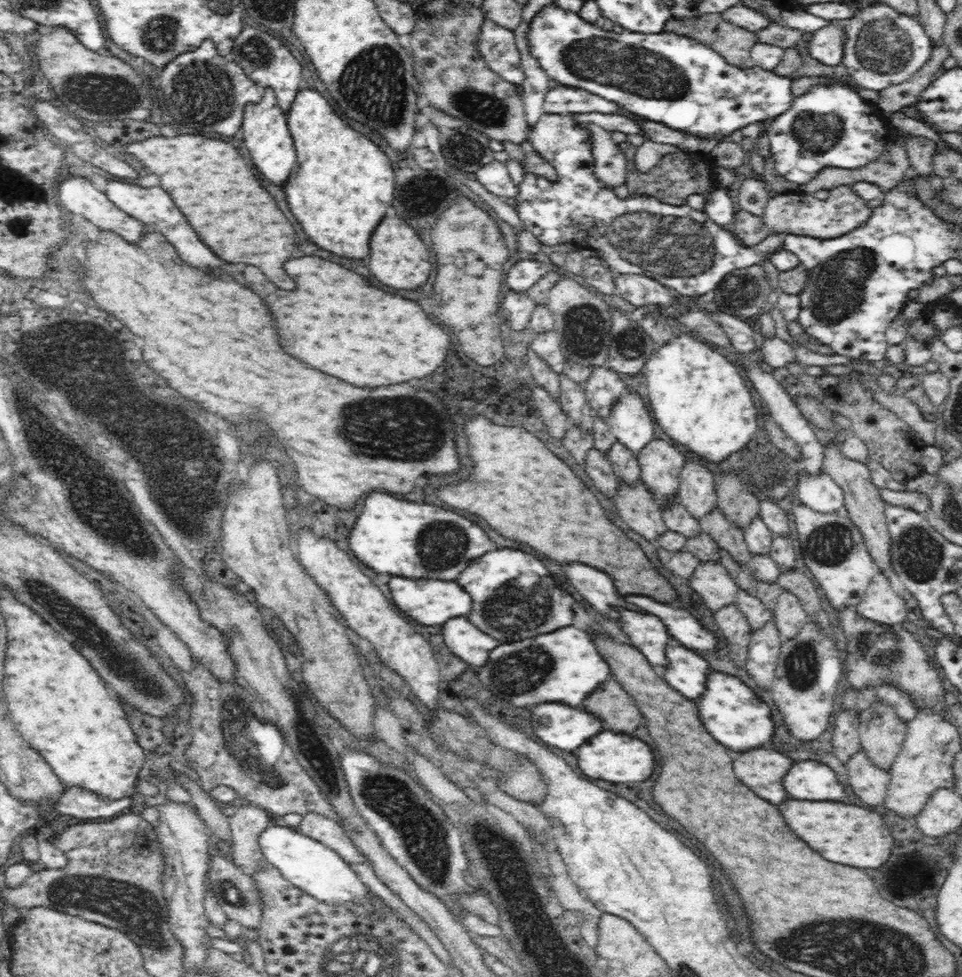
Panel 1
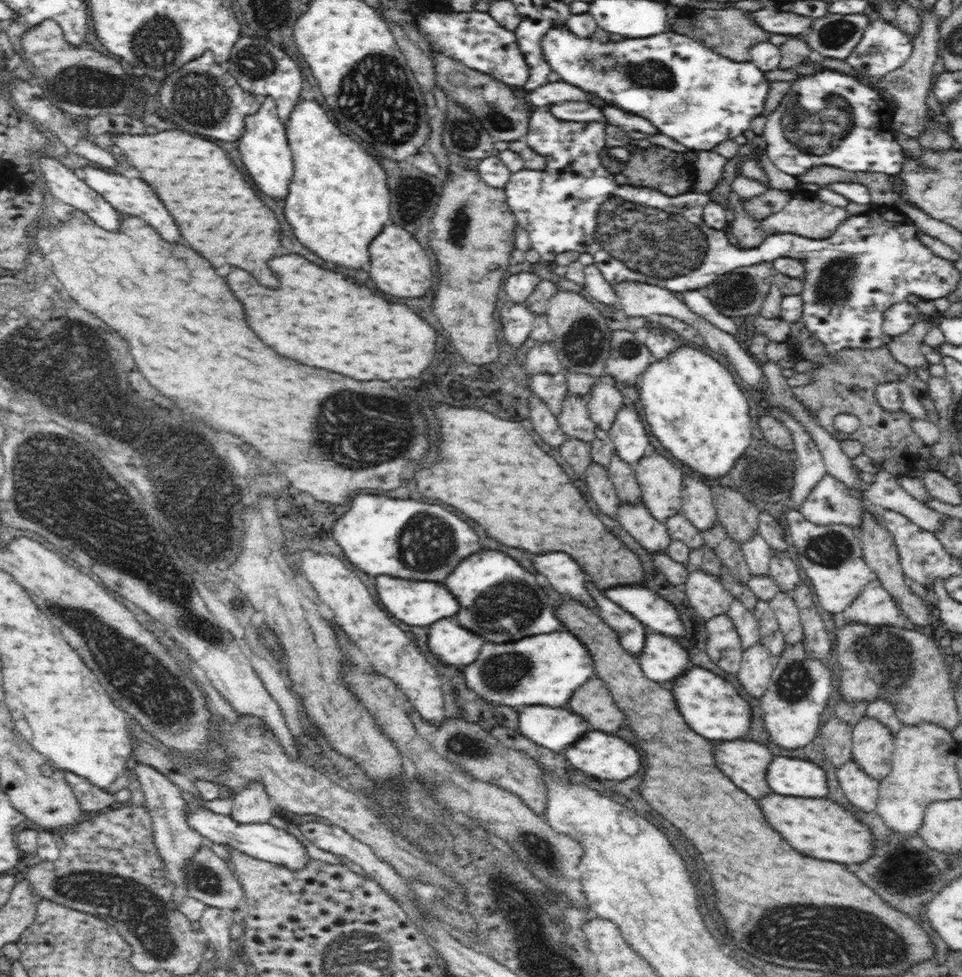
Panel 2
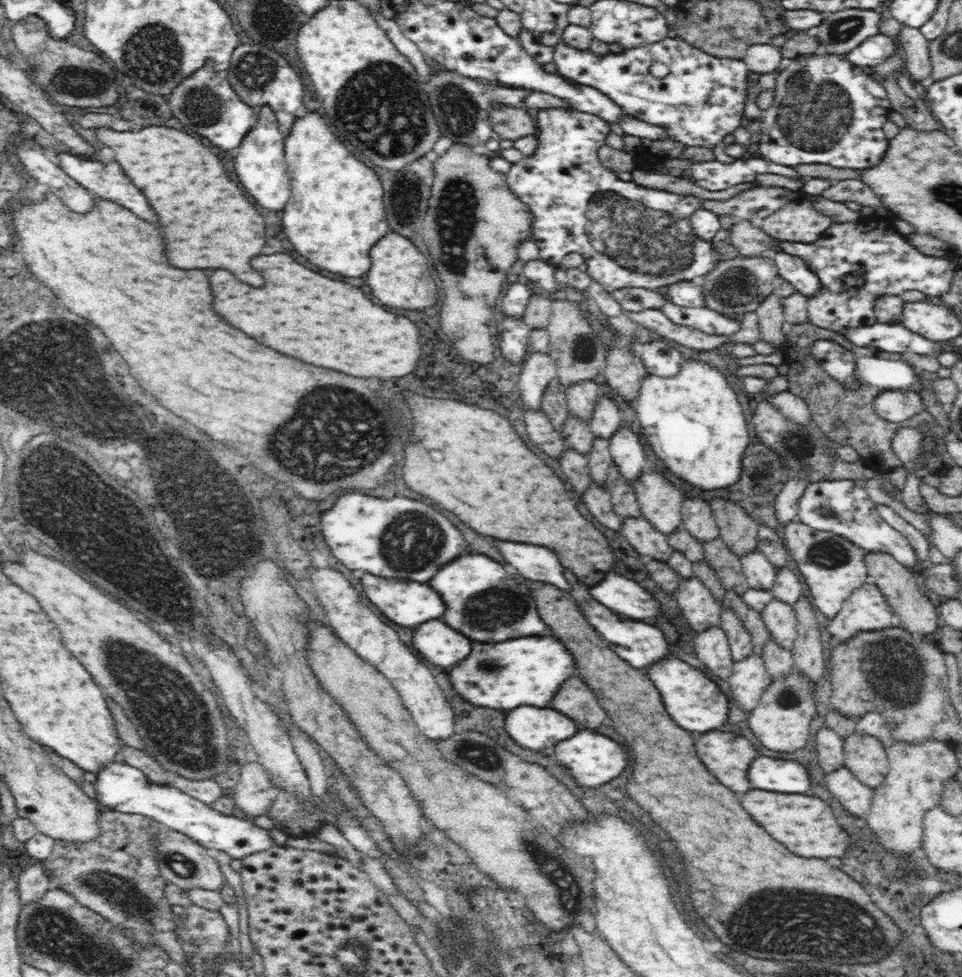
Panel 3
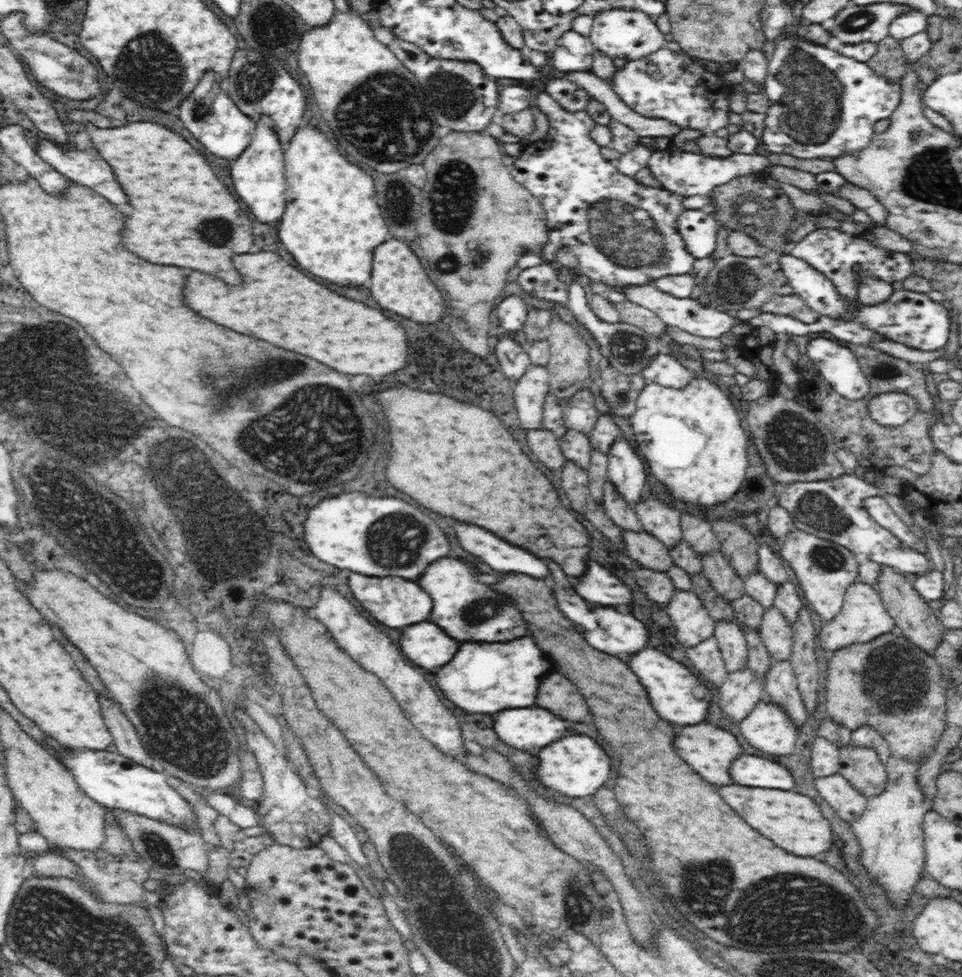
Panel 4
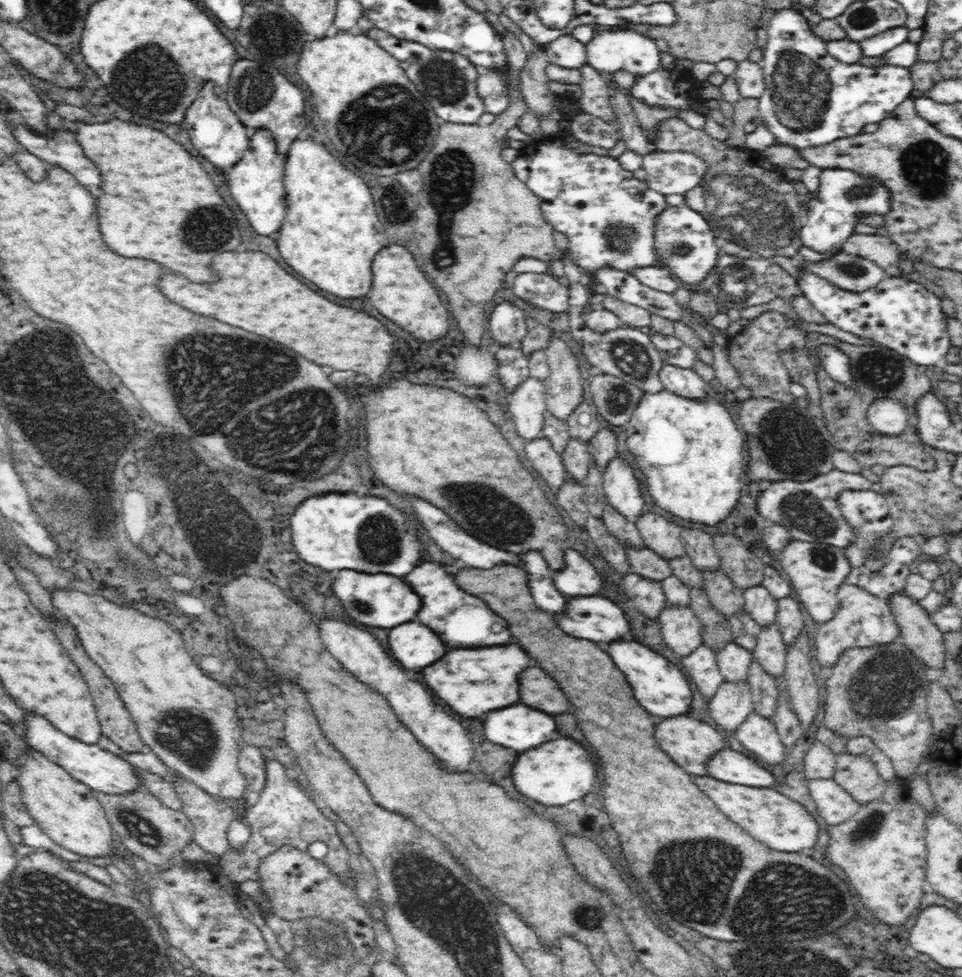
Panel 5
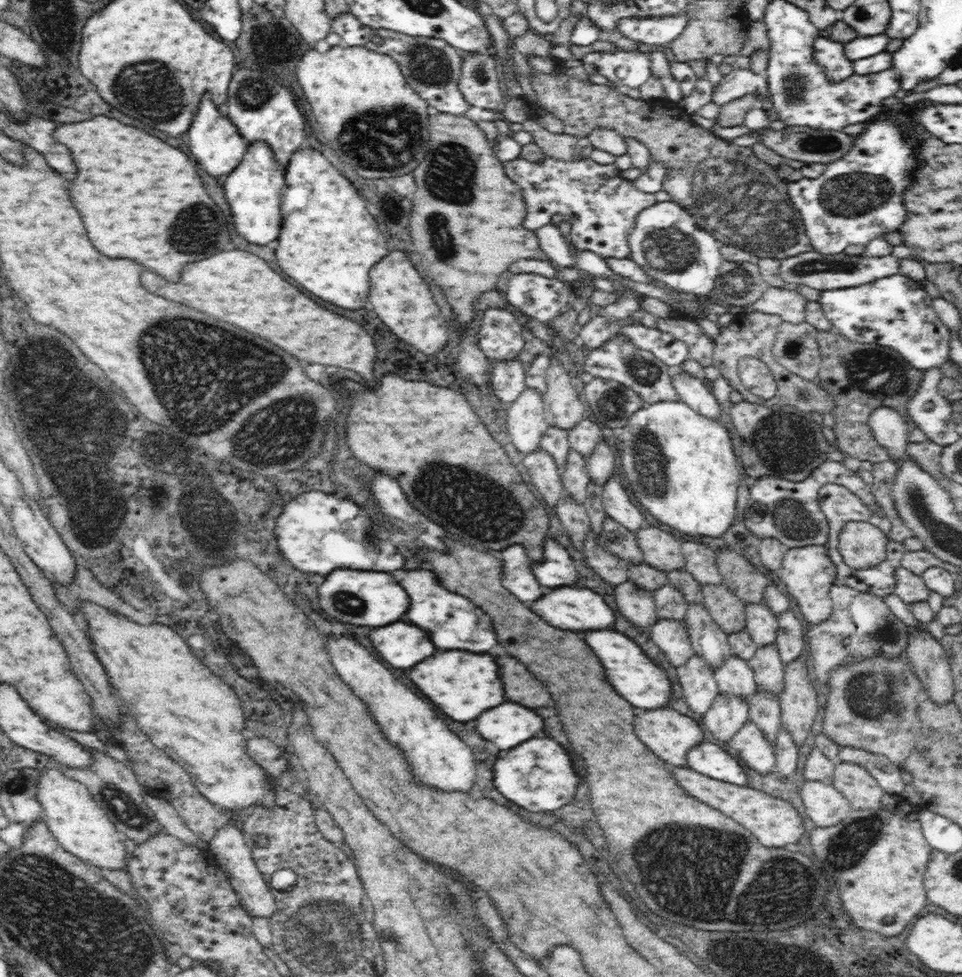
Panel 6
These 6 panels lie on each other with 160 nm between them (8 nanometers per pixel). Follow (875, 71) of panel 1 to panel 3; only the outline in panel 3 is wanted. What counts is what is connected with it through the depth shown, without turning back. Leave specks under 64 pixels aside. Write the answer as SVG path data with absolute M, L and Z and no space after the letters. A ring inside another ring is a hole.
M879 32L866 38L860 46L847 52L843 57L859 67L876 66L886 60L896 49L898 49L898 42Z

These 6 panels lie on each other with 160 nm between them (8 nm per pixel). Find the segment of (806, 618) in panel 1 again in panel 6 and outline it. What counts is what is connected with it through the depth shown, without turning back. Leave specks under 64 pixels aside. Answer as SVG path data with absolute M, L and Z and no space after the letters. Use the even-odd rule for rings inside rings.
M774 644L758 647L748 663L758 688L776 696L784 691L785 664Z

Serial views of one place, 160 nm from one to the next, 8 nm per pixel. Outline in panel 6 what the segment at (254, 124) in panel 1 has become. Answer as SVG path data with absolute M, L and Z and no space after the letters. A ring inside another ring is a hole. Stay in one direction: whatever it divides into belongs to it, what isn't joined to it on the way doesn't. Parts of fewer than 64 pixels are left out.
M252 142L235 169L224 182L226 200L234 218L236 232L252 242L252 244L268 244L278 238L278 232L282 228L282 216L280 216L280 198L284 188L284 167L280 164L266 142Z

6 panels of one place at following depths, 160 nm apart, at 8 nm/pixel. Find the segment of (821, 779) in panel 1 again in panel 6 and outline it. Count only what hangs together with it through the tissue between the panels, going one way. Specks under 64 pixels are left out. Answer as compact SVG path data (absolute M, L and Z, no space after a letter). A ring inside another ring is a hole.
M702 743L694 746L686 757L687 768L705 774L719 781L744 786L748 784L748 775L739 760L734 759L718 745Z

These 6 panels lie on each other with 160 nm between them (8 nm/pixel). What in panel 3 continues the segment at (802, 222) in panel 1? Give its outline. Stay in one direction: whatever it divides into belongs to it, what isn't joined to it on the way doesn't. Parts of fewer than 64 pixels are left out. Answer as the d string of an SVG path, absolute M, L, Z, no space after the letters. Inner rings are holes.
M809 203L786 204L764 219L761 229L780 241L812 243L832 226L832 221Z

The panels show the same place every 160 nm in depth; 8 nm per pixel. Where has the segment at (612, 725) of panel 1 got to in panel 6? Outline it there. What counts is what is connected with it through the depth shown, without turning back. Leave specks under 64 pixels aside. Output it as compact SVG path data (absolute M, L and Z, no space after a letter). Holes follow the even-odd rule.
M495 656L498 675L504 685L504 696L528 709L537 710L553 704L552 695L532 673L514 657Z

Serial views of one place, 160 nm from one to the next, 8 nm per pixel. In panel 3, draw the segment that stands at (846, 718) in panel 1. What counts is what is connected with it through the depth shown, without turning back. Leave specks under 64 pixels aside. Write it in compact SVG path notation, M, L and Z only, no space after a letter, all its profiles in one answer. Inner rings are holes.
M823 726L813 737L810 754L818 756L818 762L826 774L845 766L844 738L828 726Z

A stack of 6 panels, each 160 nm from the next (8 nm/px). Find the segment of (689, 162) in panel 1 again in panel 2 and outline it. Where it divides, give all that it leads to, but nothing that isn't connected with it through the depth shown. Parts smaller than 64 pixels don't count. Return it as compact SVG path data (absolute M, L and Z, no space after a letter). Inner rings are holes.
M658 145L642 149L631 148L630 158L622 165L621 173L627 178L627 184L639 187L650 187L671 198L686 194L693 190L695 171L692 165L685 160L683 153L674 152Z

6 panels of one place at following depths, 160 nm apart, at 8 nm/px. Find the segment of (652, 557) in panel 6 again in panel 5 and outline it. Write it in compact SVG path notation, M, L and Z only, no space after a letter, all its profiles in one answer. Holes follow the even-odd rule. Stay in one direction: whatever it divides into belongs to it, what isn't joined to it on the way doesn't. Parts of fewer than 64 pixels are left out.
M646 511L635 520L635 525L646 548L666 560L684 556L685 546L681 541L682 527L656 513Z

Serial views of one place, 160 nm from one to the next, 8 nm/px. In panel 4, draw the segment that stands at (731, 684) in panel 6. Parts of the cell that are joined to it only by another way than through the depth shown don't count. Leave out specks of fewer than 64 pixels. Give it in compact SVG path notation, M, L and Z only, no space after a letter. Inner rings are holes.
M718 620L713 636L718 641L720 654L729 673L747 666L749 648L740 625L734 620Z

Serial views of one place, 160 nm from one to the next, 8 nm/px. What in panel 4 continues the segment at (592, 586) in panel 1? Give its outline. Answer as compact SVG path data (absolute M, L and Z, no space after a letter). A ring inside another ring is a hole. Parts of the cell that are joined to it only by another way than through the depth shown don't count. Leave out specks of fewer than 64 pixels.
M454 522L452 528L462 550L474 554L498 572L527 574L539 579L550 574L544 558L534 552L520 550L518 546L500 540L484 528L466 522Z

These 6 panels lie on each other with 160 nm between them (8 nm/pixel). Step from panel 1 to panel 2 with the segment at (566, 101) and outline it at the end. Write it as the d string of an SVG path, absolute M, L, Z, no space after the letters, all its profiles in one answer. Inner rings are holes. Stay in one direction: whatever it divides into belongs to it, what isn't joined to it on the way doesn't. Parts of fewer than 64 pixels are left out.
M562 80L549 82L526 94L523 94L523 91L518 91L518 95L531 109L544 108L557 102L580 101L589 103L592 100L592 93L590 94Z

